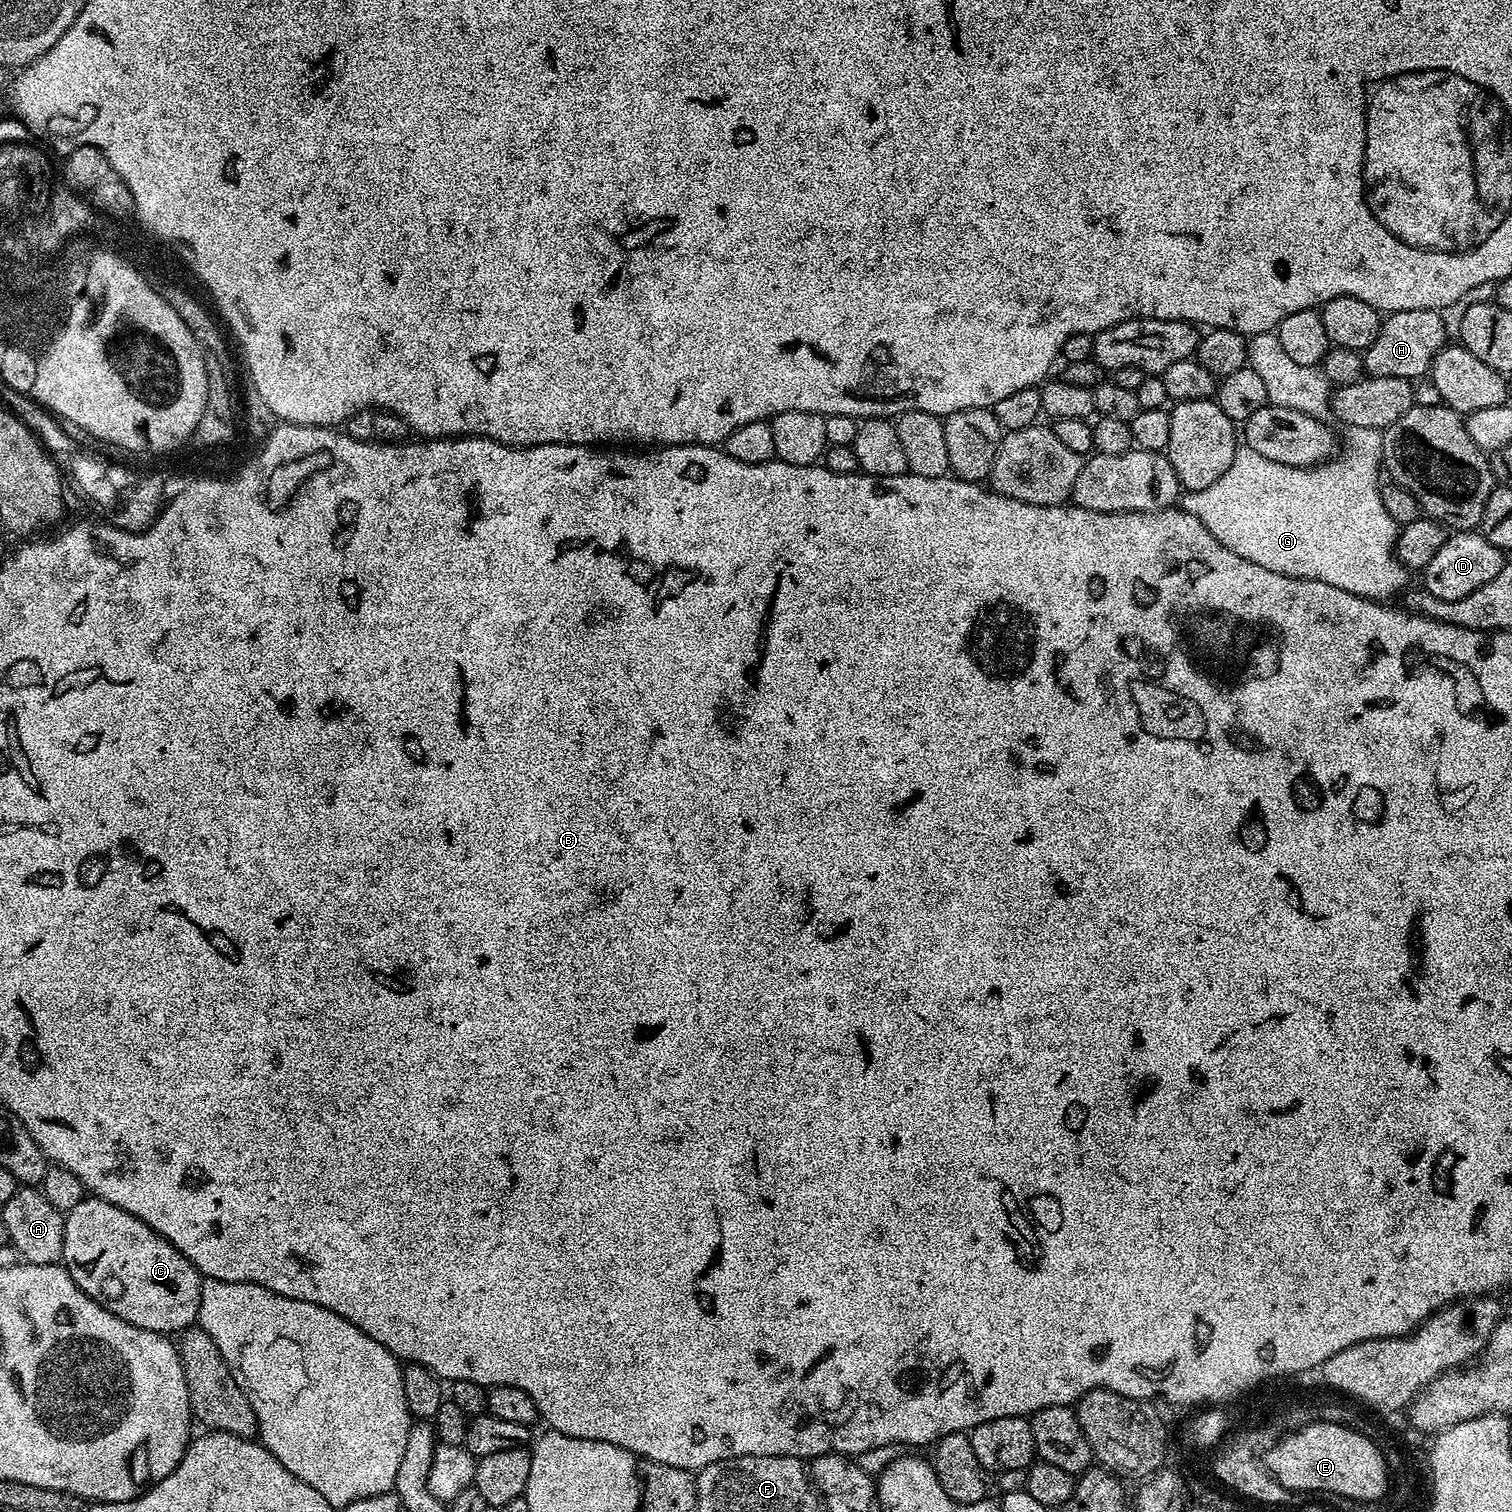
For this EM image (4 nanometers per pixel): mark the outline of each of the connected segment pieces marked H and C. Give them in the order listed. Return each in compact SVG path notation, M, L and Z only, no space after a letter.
M1435 308L1430 310L1402 310L1387 313L1380 321L1378 338L1369 348L1365 348L1364 370L1369 376L1378 378L1406 378L1415 381L1429 375L1434 358L1446 347L1444 340L1448 332L1444 320Z
M85 1198L67 1212L62 1263L86 1295L130 1326L179 1334L197 1323L200 1272L162 1234L110 1202Z

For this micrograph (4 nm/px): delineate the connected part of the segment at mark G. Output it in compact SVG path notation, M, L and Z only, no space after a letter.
M1352 428L1349 433L1348 445L1345 446L1344 453L1340 452L1335 458L1319 463L1315 467L1295 468L1292 465L1282 465L1280 462L1264 458L1257 451L1248 447L1237 447L1230 470L1226 470L1226 474L1222 474L1222 478L1218 478L1218 482L1206 486L1206 490L1185 491L1182 496L1182 507L1185 512L1194 514L1194 518L1198 518L1198 522L1202 522L1202 526L1206 526L1206 530L1210 530L1210 534L1214 534L1214 538L1218 538L1218 542L1222 542L1222 546L1234 550L1234 554L1238 554L1238 558L1246 558L1246 562L1254 562L1254 566L1266 566L1266 570L1274 570L1274 574L1286 574L1290 578L1327 582L1330 586L1338 586L1338 590L1350 590L1350 594L1358 594L1367 600L1387 601L1392 598L1388 596L1394 595L1396 591L1399 593L1405 587L1403 584L1407 582L1410 572L1400 563L1395 553L1398 526L1394 522L1394 518L1390 518L1390 514L1386 514L1386 506L1382 506L1382 494L1380 493L1382 487L1382 479L1380 480L1380 472L1382 476L1382 436L1374 428Z

